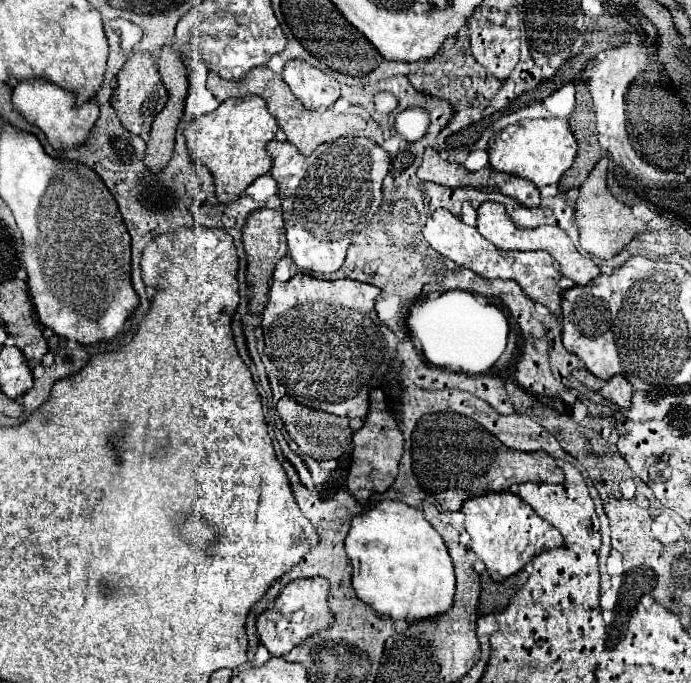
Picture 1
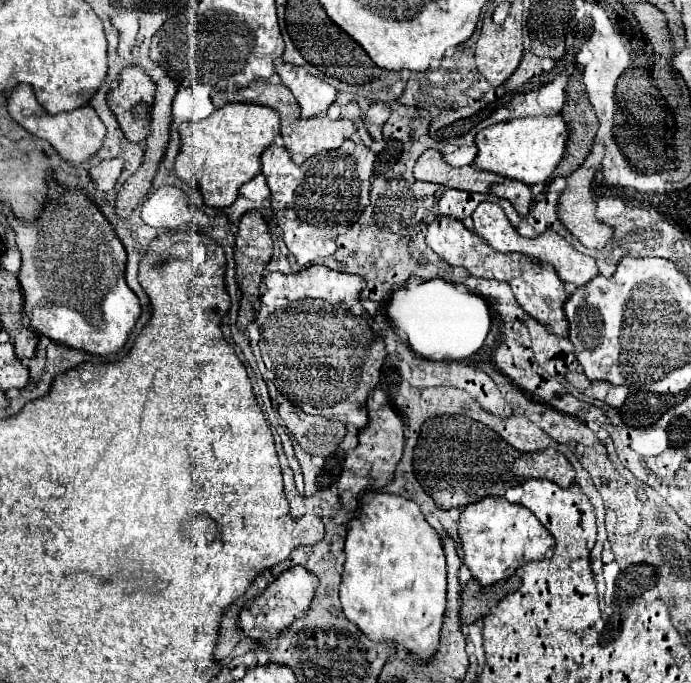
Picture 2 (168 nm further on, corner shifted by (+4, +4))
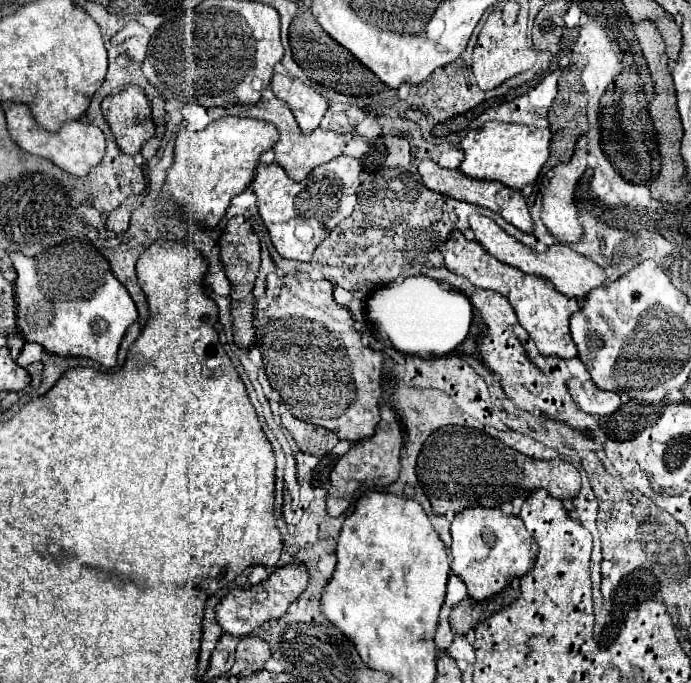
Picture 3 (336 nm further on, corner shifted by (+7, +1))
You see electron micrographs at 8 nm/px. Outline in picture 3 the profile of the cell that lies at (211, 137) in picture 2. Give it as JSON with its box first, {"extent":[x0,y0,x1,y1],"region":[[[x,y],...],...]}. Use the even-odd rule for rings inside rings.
{"extent":[163,116,277,228],"region":[[[225,116],[201,132],[181,130],[175,142],[175,160],[167,170],[163,196],[181,202],[191,216],[215,228],[225,216],[233,196],[241,194],[255,178],[259,156],[277,142],[277,128],[265,120]]]}

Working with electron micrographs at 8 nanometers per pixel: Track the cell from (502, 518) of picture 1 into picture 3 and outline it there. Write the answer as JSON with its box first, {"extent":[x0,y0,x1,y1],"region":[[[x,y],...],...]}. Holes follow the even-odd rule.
{"extent":[451,508,539,600],"region":[[[467,508],[455,516],[451,522],[453,544],[465,544],[465,564],[463,564],[463,582],[467,584],[467,594],[473,600],[485,600],[497,592],[501,592],[511,576],[523,576],[535,564],[535,552],[539,550],[527,528],[523,528],[523,520],[517,516],[505,516],[499,508]]]}

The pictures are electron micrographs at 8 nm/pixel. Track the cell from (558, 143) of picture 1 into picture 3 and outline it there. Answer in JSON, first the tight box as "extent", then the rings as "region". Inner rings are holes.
{"extent":[459,122,551,190],"region":[[[487,122],[481,128],[467,132],[459,148],[465,152],[465,160],[459,170],[471,178],[479,180],[499,180],[513,190],[521,190],[527,184],[533,184],[549,158],[551,130],[549,128],[531,128],[523,124],[503,124]]]}

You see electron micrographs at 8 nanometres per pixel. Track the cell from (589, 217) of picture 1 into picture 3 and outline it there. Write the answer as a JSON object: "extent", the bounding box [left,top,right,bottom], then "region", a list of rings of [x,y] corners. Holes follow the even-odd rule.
{"extent":[541,136,587,244],"region":[[[581,136],[579,142],[577,142],[577,148],[575,148],[575,154],[573,158],[567,162],[567,164],[559,164],[555,170],[553,170],[553,176],[549,180],[549,186],[547,190],[543,190],[543,206],[541,206],[541,218],[545,222],[545,226],[549,228],[549,232],[559,240],[559,242],[565,242],[565,244],[571,244],[571,242],[579,242],[583,238],[583,226],[579,224],[579,216],[577,216],[577,206],[573,202],[573,196],[575,196],[575,188],[577,188],[577,182],[579,178],[583,176],[585,168],[587,168],[587,138]]]}

